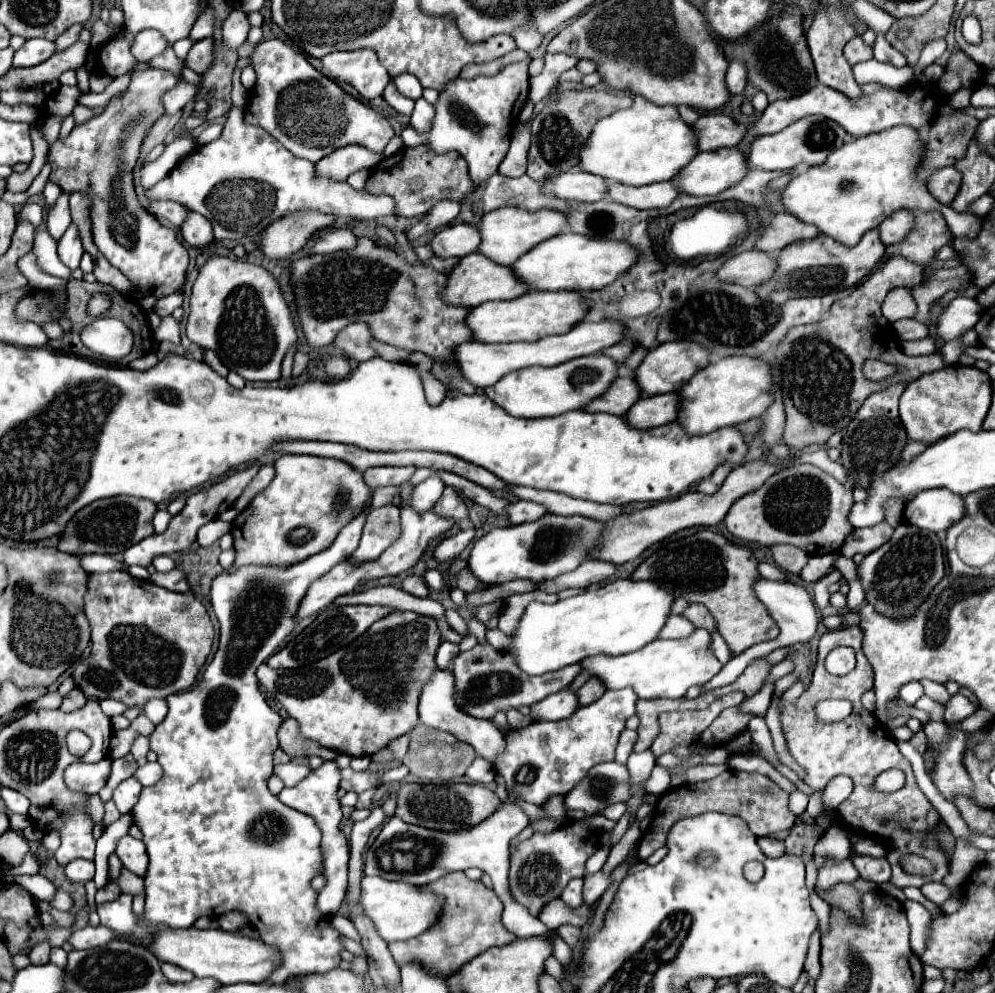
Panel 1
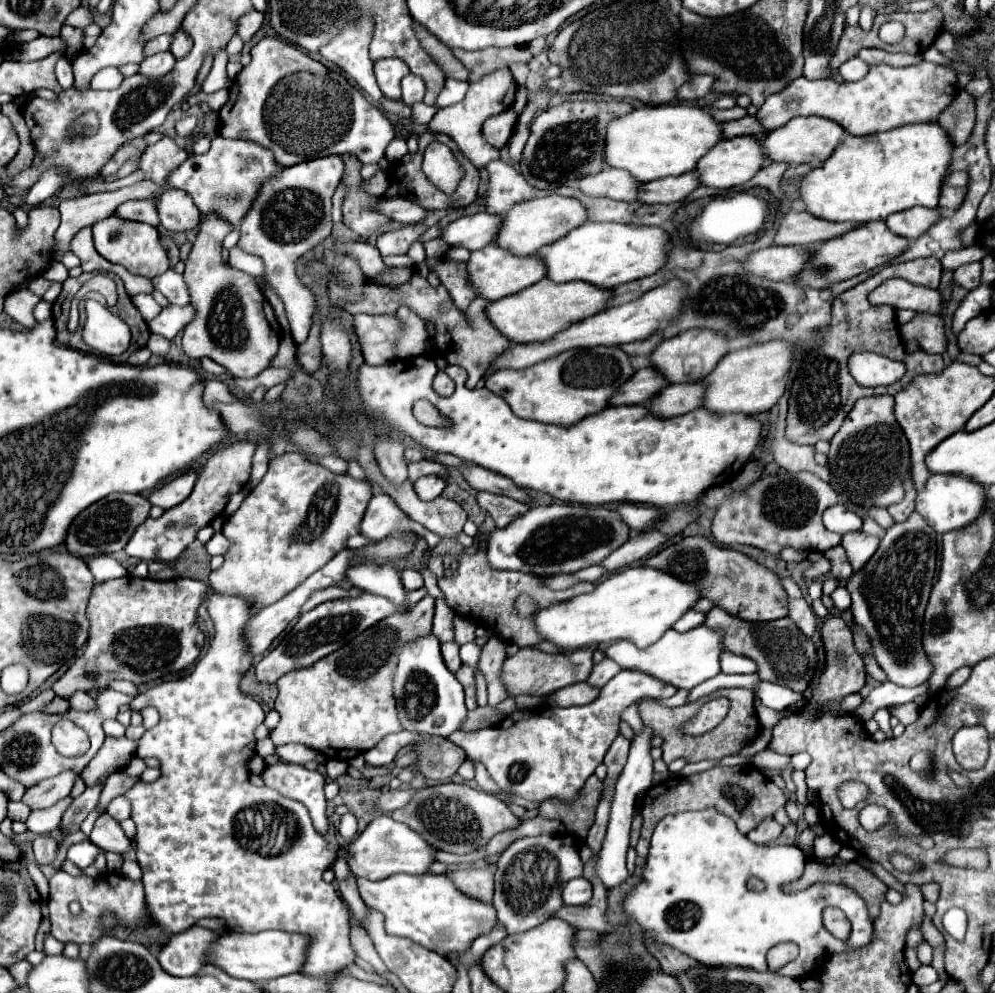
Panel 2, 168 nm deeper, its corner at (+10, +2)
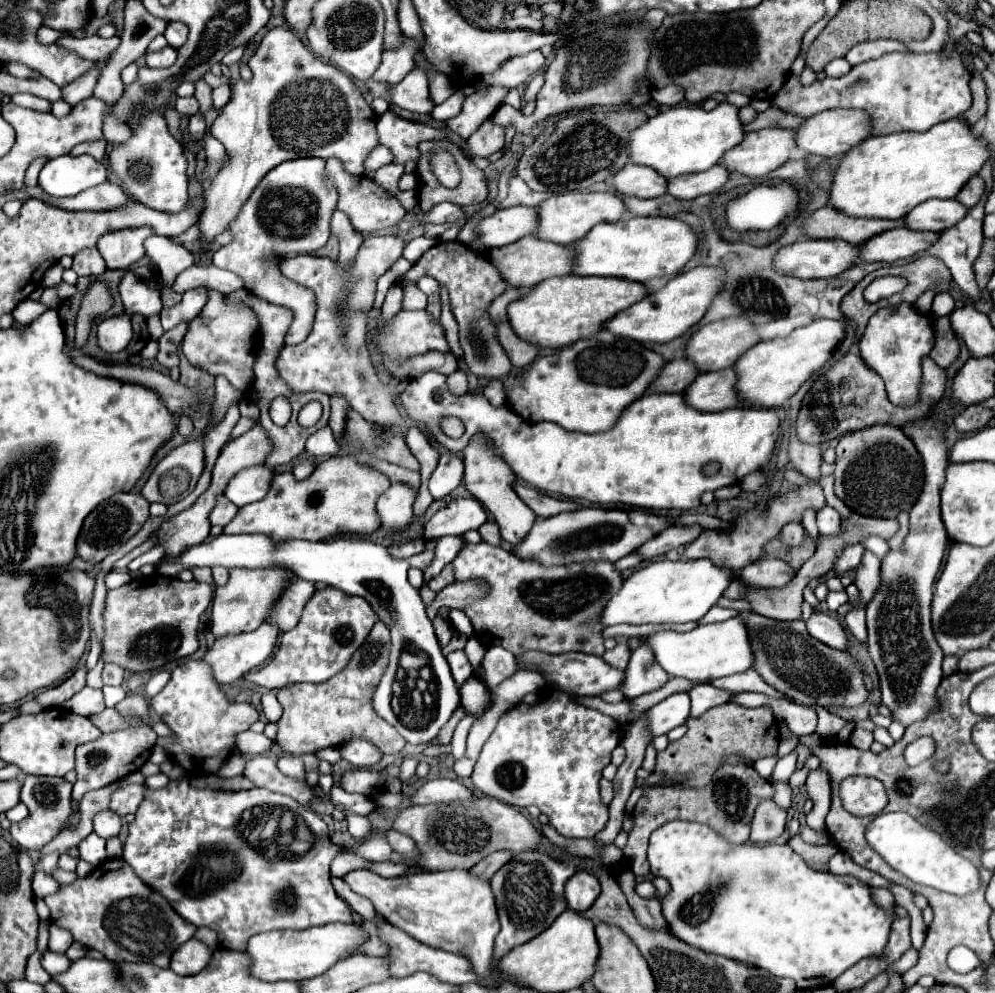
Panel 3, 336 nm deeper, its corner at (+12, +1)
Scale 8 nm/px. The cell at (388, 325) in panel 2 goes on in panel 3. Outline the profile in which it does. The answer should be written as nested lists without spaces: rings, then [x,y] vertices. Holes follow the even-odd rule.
[[[401,311],[391,321],[379,323],[377,347],[387,357],[411,357],[427,351],[451,353],[439,321],[423,311]]]

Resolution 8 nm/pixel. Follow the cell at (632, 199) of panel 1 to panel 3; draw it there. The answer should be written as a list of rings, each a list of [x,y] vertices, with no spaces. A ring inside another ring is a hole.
[[[715,165],[713,169],[703,173],[681,175],[675,179],[669,179],[669,195],[677,199],[693,199],[699,195],[715,193],[729,181],[729,177],[731,173],[723,165]]]

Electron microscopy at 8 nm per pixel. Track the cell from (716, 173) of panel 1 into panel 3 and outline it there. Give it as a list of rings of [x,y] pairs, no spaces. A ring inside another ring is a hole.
[[[761,129],[751,131],[743,143],[727,151],[721,159],[731,173],[749,177],[765,177],[789,161],[789,153],[797,147],[795,129]]]

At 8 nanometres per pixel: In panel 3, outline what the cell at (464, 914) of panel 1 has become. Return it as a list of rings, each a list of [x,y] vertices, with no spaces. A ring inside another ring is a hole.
[[[509,851],[491,853],[491,855],[485,857],[483,861],[479,861],[479,863],[471,869],[471,873],[477,873],[477,875],[483,877],[483,879],[491,879],[491,877],[497,873],[497,869],[501,869],[501,865],[505,865],[511,857],[513,857],[513,853],[509,853]]]

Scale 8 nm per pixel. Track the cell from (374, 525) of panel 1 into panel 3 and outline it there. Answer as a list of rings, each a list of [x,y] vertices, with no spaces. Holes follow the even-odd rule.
[[[391,485],[377,501],[377,513],[381,515],[381,527],[399,531],[413,517],[415,489],[409,485]]]

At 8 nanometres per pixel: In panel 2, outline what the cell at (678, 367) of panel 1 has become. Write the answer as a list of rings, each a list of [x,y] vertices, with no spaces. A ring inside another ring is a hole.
[[[693,328],[679,336],[673,336],[669,340],[663,340],[653,352],[651,352],[651,366],[665,376],[669,384],[683,384],[683,382],[699,382],[703,376],[707,376],[715,364],[727,354],[727,338],[723,334],[705,330],[705,328]]]

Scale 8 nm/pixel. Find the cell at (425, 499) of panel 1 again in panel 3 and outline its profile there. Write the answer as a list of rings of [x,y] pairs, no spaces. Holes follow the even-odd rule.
[[[443,453],[439,459],[437,469],[433,471],[431,479],[429,479],[429,491],[435,499],[443,499],[445,495],[449,495],[463,477],[463,461],[459,455],[455,453]]]

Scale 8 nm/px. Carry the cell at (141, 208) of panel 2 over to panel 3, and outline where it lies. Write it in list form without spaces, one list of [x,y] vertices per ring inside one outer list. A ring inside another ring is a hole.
[[[105,181],[93,189],[85,189],[85,193],[65,197],[65,199],[55,199],[51,197],[53,205],[59,209],[67,211],[109,211],[117,209],[127,203],[127,193],[111,181]]]

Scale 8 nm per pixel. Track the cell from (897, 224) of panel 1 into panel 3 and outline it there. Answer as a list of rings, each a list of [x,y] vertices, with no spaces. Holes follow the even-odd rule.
[[[929,199],[917,205],[917,209],[905,217],[905,223],[909,229],[939,233],[961,221],[967,211],[969,209],[957,199]]]

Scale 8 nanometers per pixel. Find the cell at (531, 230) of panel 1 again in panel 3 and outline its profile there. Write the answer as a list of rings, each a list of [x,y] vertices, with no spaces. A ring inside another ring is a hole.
[[[569,191],[563,195],[555,195],[555,197],[549,197],[547,201],[543,201],[537,207],[537,211],[541,217],[537,237],[553,241],[553,243],[561,243],[561,245],[571,245],[571,243],[579,241],[583,235],[587,235],[599,223],[613,223],[627,215],[625,203],[617,195],[599,193],[599,191],[595,191],[595,193]]]

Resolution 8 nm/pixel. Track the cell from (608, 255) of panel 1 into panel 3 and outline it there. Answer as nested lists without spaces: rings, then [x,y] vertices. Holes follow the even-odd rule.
[[[625,217],[617,223],[601,223],[593,227],[581,241],[573,243],[577,259],[575,275],[623,277],[645,283],[653,277],[677,275],[697,251],[699,237],[691,225],[675,217]]]

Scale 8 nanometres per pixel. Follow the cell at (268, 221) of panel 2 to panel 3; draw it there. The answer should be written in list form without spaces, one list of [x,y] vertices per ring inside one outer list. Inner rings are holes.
[[[315,157],[293,159],[271,169],[261,183],[255,187],[251,197],[243,203],[235,221],[229,223],[227,231],[233,235],[229,245],[223,245],[213,253],[213,265],[229,269],[243,279],[243,285],[255,297],[291,307],[295,319],[285,333],[285,343],[301,343],[313,325],[315,295],[303,285],[279,275],[275,263],[267,263],[265,257],[287,257],[287,253],[313,253],[321,249],[329,239],[329,221],[337,205],[337,191],[325,175],[325,161]],[[303,189],[303,191],[283,191]]]

